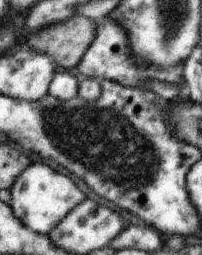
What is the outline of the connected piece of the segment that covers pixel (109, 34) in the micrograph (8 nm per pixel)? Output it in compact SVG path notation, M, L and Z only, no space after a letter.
M107 16L97 25L96 36L90 44L90 48L86 50L80 64L78 64L74 71L80 78L97 79L107 85L108 82L120 84L130 88L140 89L148 82L166 82L166 84L176 84L182 86L185 79L182 76L184 66L176 64L172 68L160 70L160 68L152 68L152 66L134 66L132 60L132 52L128 48L128 36L126 32L120 28L120 24L116 24L116 20L108 18Z

